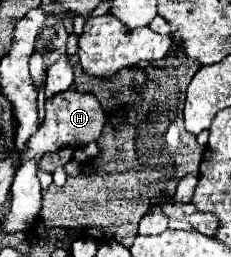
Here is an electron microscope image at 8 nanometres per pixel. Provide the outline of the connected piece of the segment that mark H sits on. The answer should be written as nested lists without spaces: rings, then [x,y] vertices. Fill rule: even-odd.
[[[64,90],[60,96],[46,98],[46,118],[40,126],[40,130],[28,140],[28,152],[26,156],[20,156],[20,162],[26,158],[42,158],[46,152],[56,152],[60,148],[84,148],[88,142],[98,140],[104,122],[106,122],[106,112],[100,106],[98,98],[92,94],[80,94],[76,90]]]

